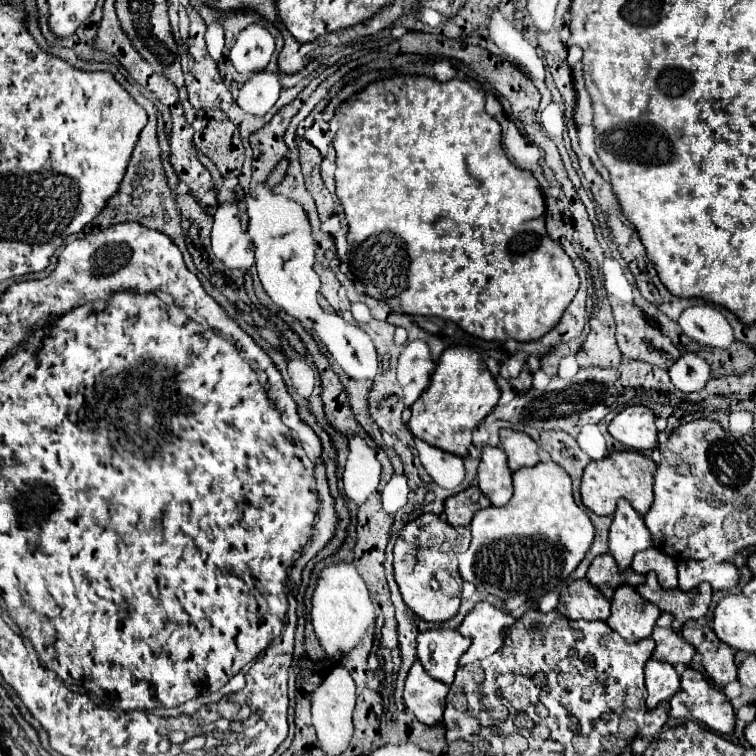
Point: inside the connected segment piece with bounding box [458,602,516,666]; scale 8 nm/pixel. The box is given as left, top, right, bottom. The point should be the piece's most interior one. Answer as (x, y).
(487, 626)

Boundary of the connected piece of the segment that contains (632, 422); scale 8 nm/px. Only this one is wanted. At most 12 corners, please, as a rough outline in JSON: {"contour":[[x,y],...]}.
{"contour":[[628,406],[608,432],[630,450],[658,444],[656,416]]}

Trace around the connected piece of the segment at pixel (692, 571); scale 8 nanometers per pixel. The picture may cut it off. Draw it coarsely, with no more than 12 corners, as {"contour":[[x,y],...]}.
{"contour":[[678,562],[680,588],[710,582],[716,590],[738,584],[732,562]]}

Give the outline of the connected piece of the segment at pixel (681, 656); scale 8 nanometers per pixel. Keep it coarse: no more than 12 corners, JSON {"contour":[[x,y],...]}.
{"contour":[[662,612],[652,632],[654,658],[672,666],[690,664],[696,648],[672,630]]}

